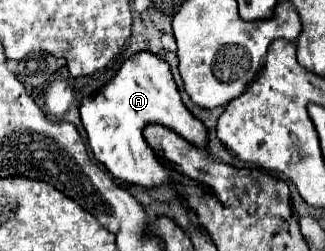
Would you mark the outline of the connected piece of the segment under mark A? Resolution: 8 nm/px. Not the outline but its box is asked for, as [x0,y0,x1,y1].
[79,51,207,187]

